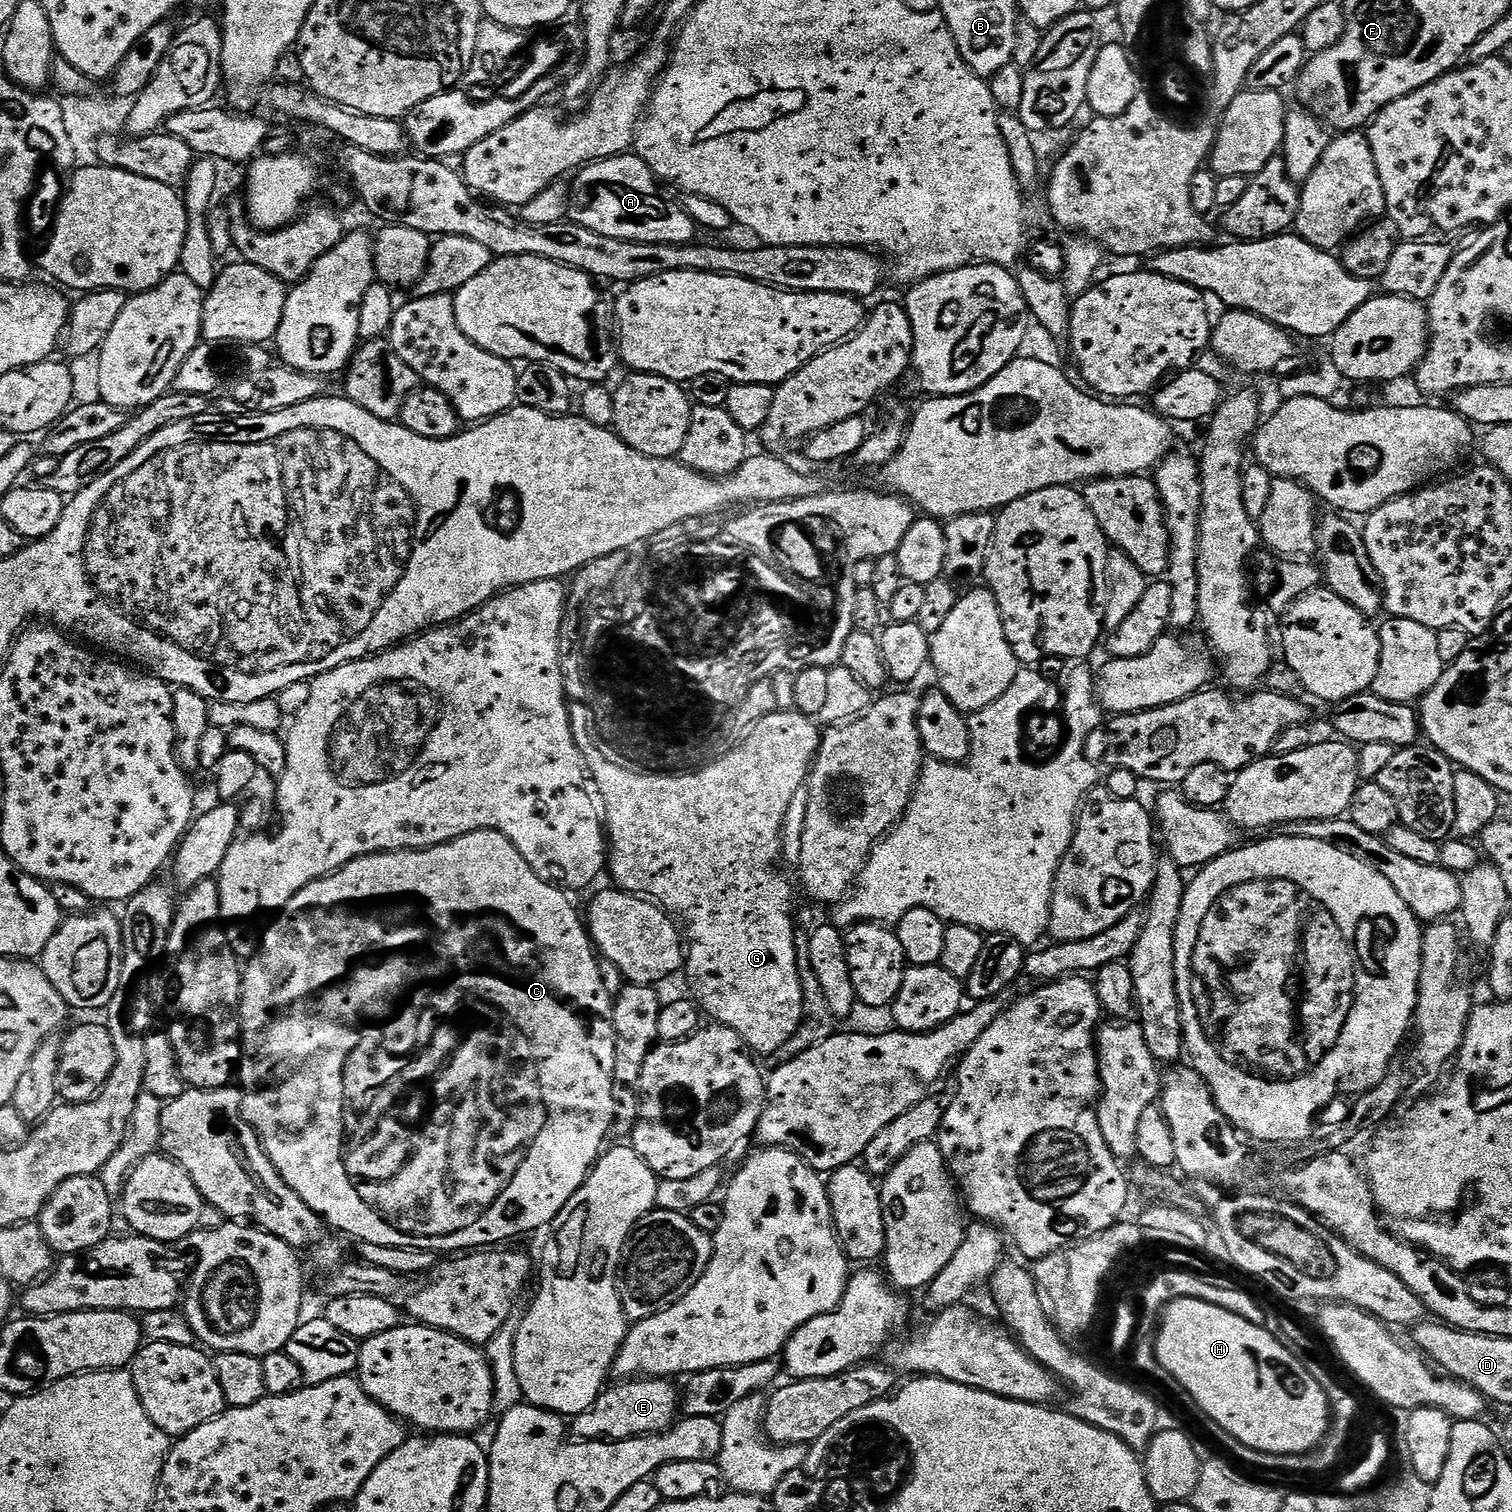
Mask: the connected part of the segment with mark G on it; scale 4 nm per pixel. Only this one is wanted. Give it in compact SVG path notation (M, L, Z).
M777 710L771 712L766 718L759 720L756 725L751 729L752 732L745 740L741 739L735 747L732 748L732 759L722 760L721 764L716 764L716 768L705 770L700 772L700 776L683 776L682 778L662 778L661 776L632 776L632 772L624 772L620 768L612 768L612 764L596 764L595 776L600 776L600 784L595 788L604 788L604 794L600 797L602 801L602 812L606 817L606 836L610 841L610 851L606 856L606 868L614 879L615 887L625 892L635 892L637 896L643 896L645 898L651 898L653 901L659 902L669 913L675 914L677 917L685 916L688 919L688 932L686 928L686 936L692 939L692 945L689 943L686 948L686 971L689 979L691 980L691 987L698 993L698 1003L705 1013L708 1012L713 1016L717 1025L733 1028L745 1042L745 1045L753 1053L761 1052L764 1058L771 1057L772 1053L777 1052L779 1048L786 1042L790 1042L790 1038L799 1030L800 1025L804 1022L804 995L802 994L802 982L800 981L800 961L798 959L798 949L796 946L796 933L798 931L797 925L792 925L792 884L783 876L782 873L776 869L776 859L780 856L780 835L784 832L784 819L788 816L788 811L792 808L792 799L800 792L800 787L807 785L810 780L810 773L812 771L812 765L819 753L820 742L822 739L822 728L816 725L817 721L813 717L808 716L805 712L798 712L795 710L781 711Z

